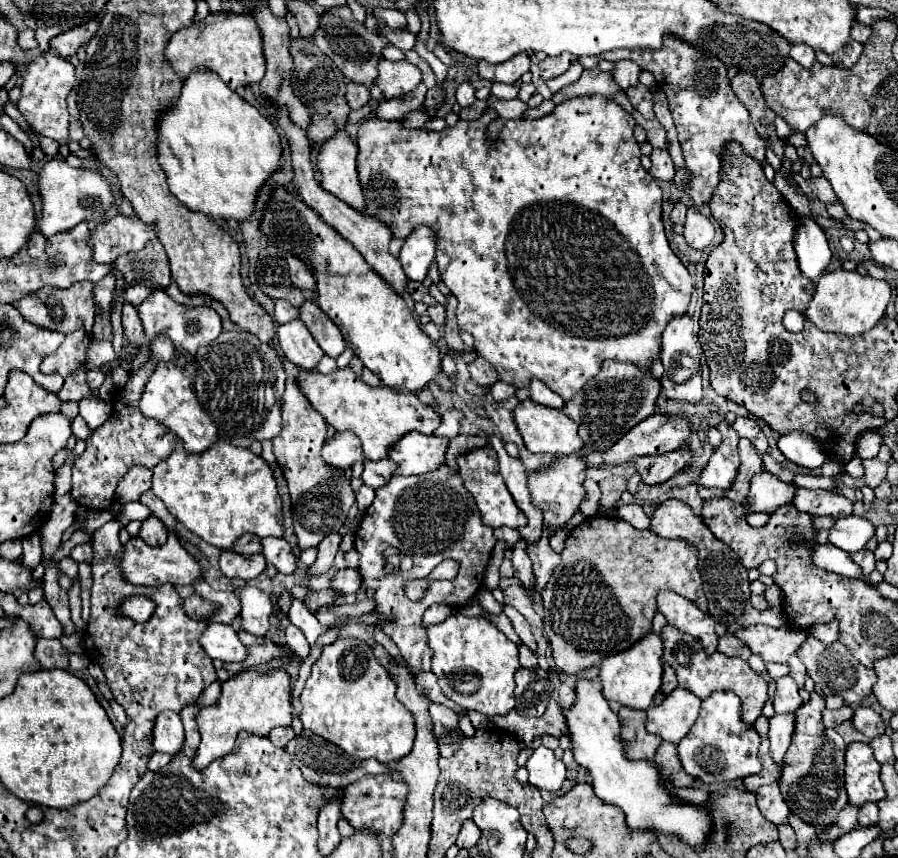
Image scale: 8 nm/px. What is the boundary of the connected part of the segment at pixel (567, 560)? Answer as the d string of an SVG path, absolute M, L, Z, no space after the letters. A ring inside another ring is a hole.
M596 515L584 519L576 527L576 531L572 531L560 555L562 563L554 569L542 593L542 605L544 605L544 633L550 641L556 667L564 673L576 675L588 667L598 665L606 655L624 651L634 641L638 641L652 625L652 617L656 613L658 589L670 589L694 601L702 611L708 611L708 599L702 589L696 549L692 549L688 541L662 539L650 533L648 529L640 531L632 527L624 519Z

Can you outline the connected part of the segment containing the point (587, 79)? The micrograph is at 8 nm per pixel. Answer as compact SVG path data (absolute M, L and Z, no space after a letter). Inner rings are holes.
M598 67L586 69L586 71L582 73L582 77L580 77L574 85L568 85L568 87L556 91L554 97L552 97L552 101L558 105L558 103L564 103L564 101L574 99L574 97L598 95L598 83L614 83L614 79L612 79L610 73L604 73L604 71L600 71Z

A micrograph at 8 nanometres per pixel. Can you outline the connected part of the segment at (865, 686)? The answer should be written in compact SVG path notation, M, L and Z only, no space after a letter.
M808 635L806 641L800 645L800 649L796 651L796 655L806 665L806 673L814 679L816 687L824 695L840 695L844 699L844 705L848 707L858 707L866 697L872 695L872 687L876 683L874 669L860 665L860 661L856 661L840 641L824 645L812 635Z

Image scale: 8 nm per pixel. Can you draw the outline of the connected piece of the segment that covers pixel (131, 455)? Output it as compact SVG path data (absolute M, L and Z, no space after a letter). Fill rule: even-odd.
M156 337L156 341L152 341L152 345L150 345L150 351L152 353L150 353L148 361L138 371L134 371L134 375L128 379L128 383L122 389L114 389L110 417L106 419L104 425L100 425L96 431L92 431L92 435L86 439L84 453L76 459L76 463L72 467L70 495L80 507L86 507L86 509L88 507L90 509L112 507L116 485L128 473L130 467L134 467L134 465L156 467L162 461L162 457L152 455L152 447L162 435L170 433L170 429L160 425L160 421L148 419L140 413L140 393L144 391L144 385L148 383L148 377L154 373L156 365L160 361L166 363L166 361L174 359L174 345L172 345L172 341L168 341L168 337Z

